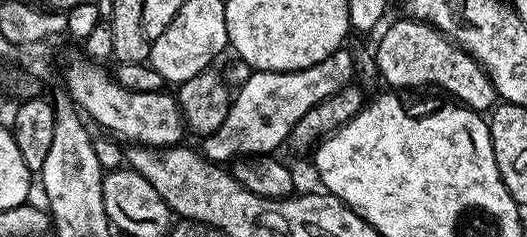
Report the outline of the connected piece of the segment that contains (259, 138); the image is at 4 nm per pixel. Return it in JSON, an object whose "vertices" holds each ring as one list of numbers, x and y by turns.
{"vertices":[[346,48,321,59,321,63,313,63,313,67,297,71,251,71,243,85,234,90,225,123,221,123,221,127,217,127,217,131,208,137,202,138,202,156,214,163,231,163,248,155,274,154,274,149,286,142,297,119,313,111,313,107,329,95,352,84,355,76,356,60]]}

